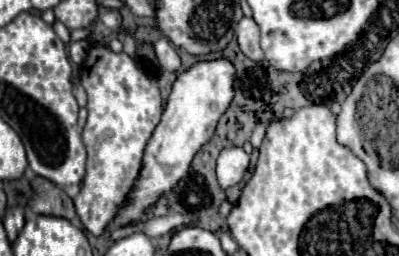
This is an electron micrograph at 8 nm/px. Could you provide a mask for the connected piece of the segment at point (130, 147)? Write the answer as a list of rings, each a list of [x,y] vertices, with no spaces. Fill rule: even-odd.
[[[90,47],[84,69],[88,77],[80,81],[88,93],[88,121],[82,131],[82,143],[88,151],[88,163],[74,205],[84,229],[100,237],[124,209],[130,191],[136,187],[144,147],[160,123],[162,95],[158,85],[144,75],[130,55],[114,53],[108,47]]]

